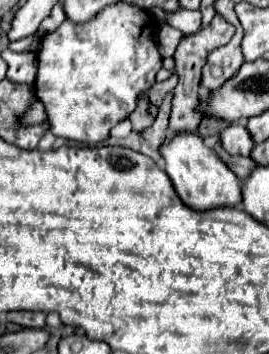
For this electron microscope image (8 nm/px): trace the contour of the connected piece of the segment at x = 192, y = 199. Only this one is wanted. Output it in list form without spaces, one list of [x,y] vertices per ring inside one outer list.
[[[177,134],[171,138],[169,144],[161,146],[161,156],[165,158],[167,166],[165,172],[169,174],[179,198],[191,210],[211,210],[223,206],[237,206],[241,202],[241,180],[225,166],[225,162],[203,144],[199,134]]]

